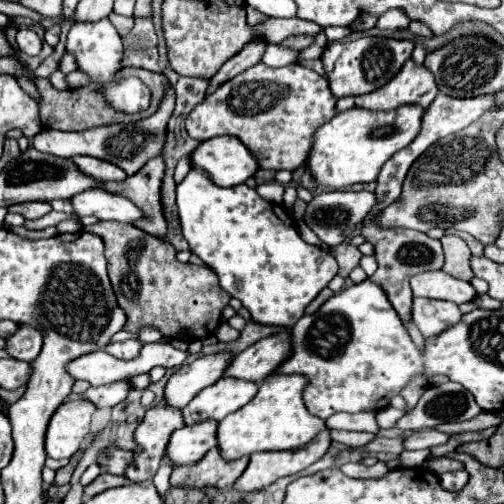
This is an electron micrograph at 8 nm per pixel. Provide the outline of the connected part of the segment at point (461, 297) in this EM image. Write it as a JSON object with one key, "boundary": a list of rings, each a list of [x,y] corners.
{"boundary":[[[443,270],[423,272],[423,274],[413,276],[411,278],[411,290],[413,290],[413,296],[449,300],[455,304],[471,302],[475,296],[475,290],[469,282],[453,278],[451,274],[447,274]]]}

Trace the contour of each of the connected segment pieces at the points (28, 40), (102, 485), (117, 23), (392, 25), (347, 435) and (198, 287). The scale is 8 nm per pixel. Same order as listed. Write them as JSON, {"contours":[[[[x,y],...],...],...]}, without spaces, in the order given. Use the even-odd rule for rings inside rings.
{"contours":[[[[21,28],[21,30],[17,32],[17,48],[19,48],[19,52],[23,52],[23,54],[35,56],[35,54],[41,52],[41,38],[39,38],[33,30]]],[[[99,474],[87,488],[85,488],[85,496],[91,498],[91,496],[97,496],[101,494],[103,490],[109,490],[109,488],[117,488],[117,486],[127,486],[131,484],[125,476],[113,476],[113,474]]],[[[111,12],[111,14],[109,14],[109,20],[111,20],[111,24],[117,28],[117,32],[119,32],[121,36],[127,36],[127,34],[129,34],[129,30],[133,28],[133,18],[119,16],[119,14]]],[[[387,10],[377,18],[377,28],[381,30],[407,30],[409,28],[409,18],[405,16],[403,10]]],[[[331,430],[331,438],[335,442],[341,442],[345,446],[363,446],[367,442],[371,442],[371,438],[375,438],[373,434],[367,432],[343,432],[343,430]]],[[[97,222],[85,228],[103,238],[105,256],[109,262],[109,278],[117,296],[117,304],[127,316],[123,330],[139,334],[141,328],[157,328],[165,338],[197,340],[213,336],[221,312],[227,306],[227,292],[221,290],[217,274],[207,266],[181,264],[175,258],[175,248],[161,238],[149,236],[133,224]]]]}

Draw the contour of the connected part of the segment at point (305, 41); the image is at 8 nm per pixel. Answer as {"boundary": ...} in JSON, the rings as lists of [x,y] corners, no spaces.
{"boundary":[[[297,35],[291,36],[282,41],[280,44],[285,44],[285,46],[291,46],[291,48],[304,48],[309,47],[313,43],[313,36],[311,35]]]}

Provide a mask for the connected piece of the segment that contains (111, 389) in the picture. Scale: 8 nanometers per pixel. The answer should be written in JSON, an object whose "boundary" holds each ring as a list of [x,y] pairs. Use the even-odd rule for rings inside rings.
{"boundary":[[[121,380],[121,382],[115,382],[115,384],[89,388],[83,396],[87,400],[91,400],[97,408],[111,408],[111,406],[119,404],[121,400],[125,400],[131,390],[133,390],[131,380]]]}

